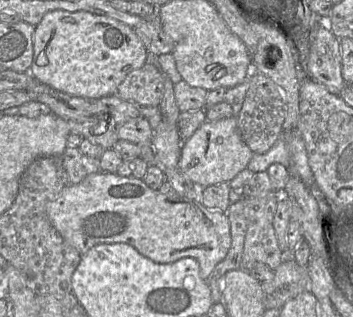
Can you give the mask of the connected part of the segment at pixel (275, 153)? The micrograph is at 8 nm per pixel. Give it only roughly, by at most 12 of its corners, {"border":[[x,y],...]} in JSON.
{"border":[[298,129],[283,132],[247,168],[266,172],[279,163],[307,186],[315,186]]}

